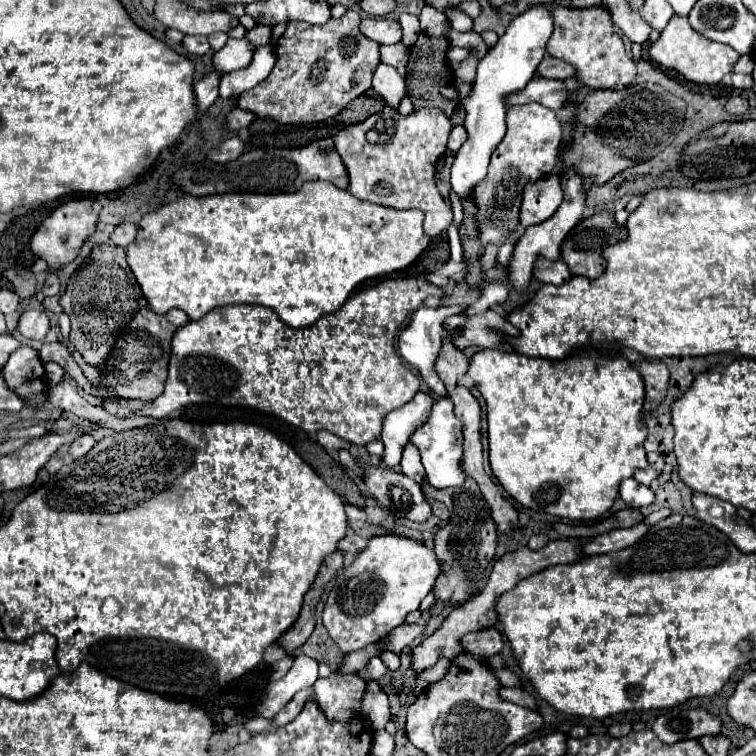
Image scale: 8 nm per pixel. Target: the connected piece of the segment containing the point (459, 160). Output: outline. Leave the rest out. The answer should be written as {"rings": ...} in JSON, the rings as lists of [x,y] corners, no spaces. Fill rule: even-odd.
{"rings":[[[532,7],[532,9],[524,11],[522,15],[516,15],[512,19],[512,23],[508,25],[504,37],[500,37],[496,47],[492,47],[488,51],[488,55],[478,63],[478,73],[476,73],[476,81],[472,85],[472,95],[462,101],[462,107],[466,109],[464,127],[468,131],[468,141],[460,147],[460,151],[454,157],[452,191],[460,197],[462,211],[464,211],[464,221],[460,225],[460,241],[462,241],[466,265],[468,265],[464,279],[470,289],[480,289],[480,285],[482,285],[480,257],[484,253],[484,245],[480,245],[482,243],[480,229],[478,229],[478,221],[476,221],[478,207],[472,199],[472,191],[486,177],[490,155],[506,135],[504,97],[512,91],[520,91],[534,77],[536,67],[544,57],[546,41],[550,35],[552,35],[552,15],[548,13],[546,7]]]}

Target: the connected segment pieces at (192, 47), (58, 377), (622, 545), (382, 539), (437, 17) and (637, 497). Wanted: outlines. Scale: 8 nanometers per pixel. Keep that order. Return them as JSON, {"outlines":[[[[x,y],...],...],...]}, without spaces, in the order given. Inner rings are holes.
{"outlines":[[[[184,37],[182,39],[182,45],[192,55],[204,55],[210,49],[206,37]]],[[[50,362],[44,365],[46,378],[49,388],[55,387],[63,380],[64,370],[55,362]]],[[[638,523],[630,529],[614,529],[610,533],[598,535],[592,541],[588,541],[582,547],[584,555],[600,555],[600,553],[610,553],[610,551],[620,551],[620,549],[628,549],[632,547],[650,527],[644,523]]],[[[376,535],[368,547],[350,565],[348,573],[338,577],[328,591],[326,607],[322,613],[324,627],[328,629],[340,651],[358,651],[392,629],[404,623],[410,611],[416,611],[422,599],[432,591],[438,575],[442,573],[434,549],[400,535]]],[[[426,5],[420,13],[420,29],[430,37],[444,37],[450,29],[450,23],[444,13],[436,11],[432,5]]],[[[630,477],[630,479],[624,479],[620,483],[620,499],[632,509],[640,509],[640,507],[654,503],[654,493],[650,487],[640,485],[638,481],[634,481]]]]}

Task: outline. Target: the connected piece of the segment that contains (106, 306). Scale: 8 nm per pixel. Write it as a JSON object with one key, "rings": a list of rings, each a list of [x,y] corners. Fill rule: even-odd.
{"rings":[[[110,243],[92,247],[92,253],[68,279],[66,291],[60,297],[60,305],[72,323],[70,343],[86,359],[86,363],[96,369],[104,367],[108,353],[112,351],[122,331],[128,329],[128,321],[134,317],[136,309],[148,307],[142,289],[126,263],[124,247]]]}

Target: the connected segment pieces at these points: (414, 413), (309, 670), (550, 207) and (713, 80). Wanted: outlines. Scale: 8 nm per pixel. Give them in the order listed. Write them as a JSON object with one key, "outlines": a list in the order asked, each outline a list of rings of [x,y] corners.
{"outlines":[[[[416,393],[416,397],[408,405],[390,411],[384,417],[380,439],[384,443],[382,463],[386,467],[392,469],[400,463],[402,451],[408,445],[412,431],[416,431],[422,425],[422,421],[428,419],[430,409],[432,409],[432,395]]],[[[296,655],[292,669],[290,669],[280,681],[275,681],[266,687],[262,701],[256,705],[256,715],[264,717],[264,719],[272,719],[282,707],[286,707],[286,703],[288,703],[298,691],[312,687],[312,685],[316,683],[316,679],[318,679],[318,663],[316,663],[314,659],[310,659],[310,657],[306,657],[306,655]]],[[[546,175],[534,183],[528,183],[520,205],[520,225],[532,227],[550,219],[562,201],[564,193],[558,175]]],[[[672,17],[668,27],[660,33],[658,41],[650,47],[650,59],[656,61],[662,67],[676,69],[680,75],[686,77],[686,81],[698,83],[698,85],[718,85],[726,73],[732,73],[736,61],[740,59],[740,53],[732,49],[730,45],[708,41],[706,37],[700,37],[684,17]]]]}

